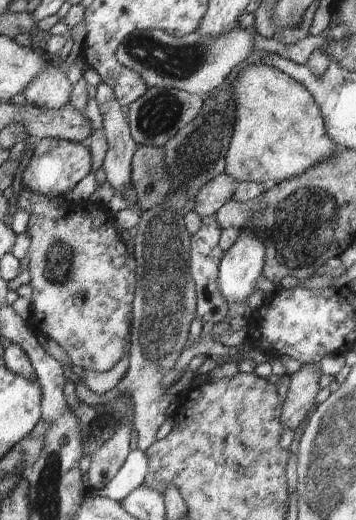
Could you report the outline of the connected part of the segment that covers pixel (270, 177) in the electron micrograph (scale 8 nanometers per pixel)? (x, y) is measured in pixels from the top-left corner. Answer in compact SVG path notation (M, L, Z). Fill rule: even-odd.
M261 62L245 66L229 84L231 98L235 99L235 121L225 158L224 172L227 176L240 183L249 181L267 186L299 176L307 168L329 160L331 156L335 158L340 146L333 144L327 136L319 106L303 84L278 68Z

